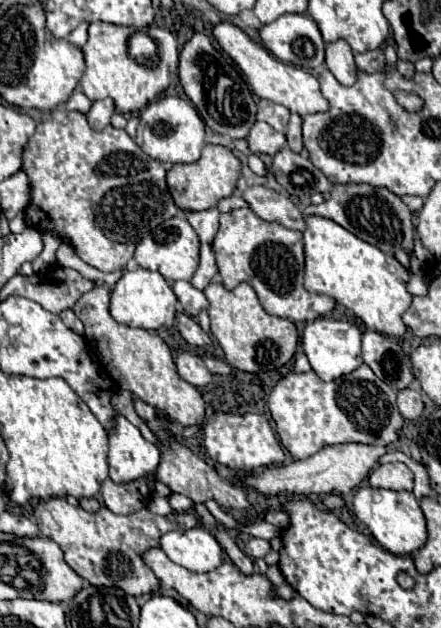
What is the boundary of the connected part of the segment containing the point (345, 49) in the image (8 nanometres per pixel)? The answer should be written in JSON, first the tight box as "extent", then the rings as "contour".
{"extent":[325,40,357,86],"contour":[[[337,40],[325,46],[325,64],[331,74],[343,84],[353,86],[357,78],[357,68],[353,62],[353,52],[345,40]]]}

